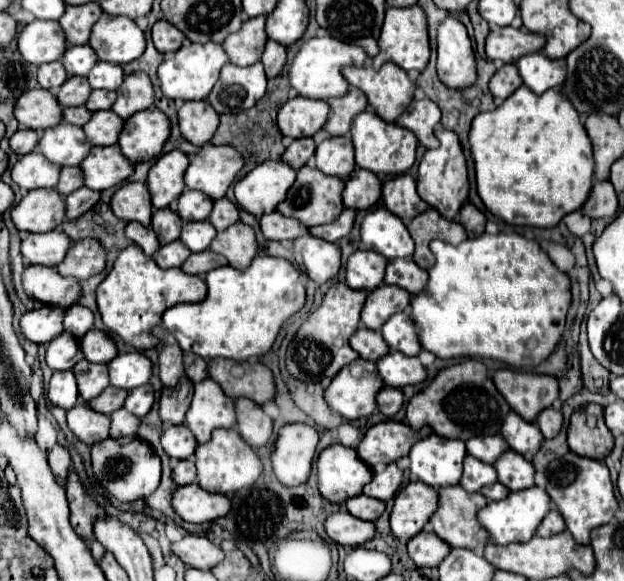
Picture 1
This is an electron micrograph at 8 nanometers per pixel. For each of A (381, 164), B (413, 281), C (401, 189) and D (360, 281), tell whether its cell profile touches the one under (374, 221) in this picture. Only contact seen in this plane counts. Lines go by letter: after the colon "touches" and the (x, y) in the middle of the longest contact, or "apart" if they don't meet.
A: apart
B: touches (399, 257)
C: touches (394, 214)
D: touches (374, 252)

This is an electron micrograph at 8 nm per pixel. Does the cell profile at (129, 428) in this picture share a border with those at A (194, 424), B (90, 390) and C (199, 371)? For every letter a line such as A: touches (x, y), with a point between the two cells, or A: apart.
A: apart
B: apart
C: apart

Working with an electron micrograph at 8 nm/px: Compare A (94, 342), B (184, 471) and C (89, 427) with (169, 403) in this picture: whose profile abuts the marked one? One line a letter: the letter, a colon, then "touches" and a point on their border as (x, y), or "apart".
A: apart
B: apart
C: apart

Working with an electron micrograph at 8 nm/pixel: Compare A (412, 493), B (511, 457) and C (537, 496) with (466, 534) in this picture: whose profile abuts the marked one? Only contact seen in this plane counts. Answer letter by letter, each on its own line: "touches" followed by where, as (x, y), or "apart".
A: touches (434, 509)
B: apart
C: touches (479, 522)

